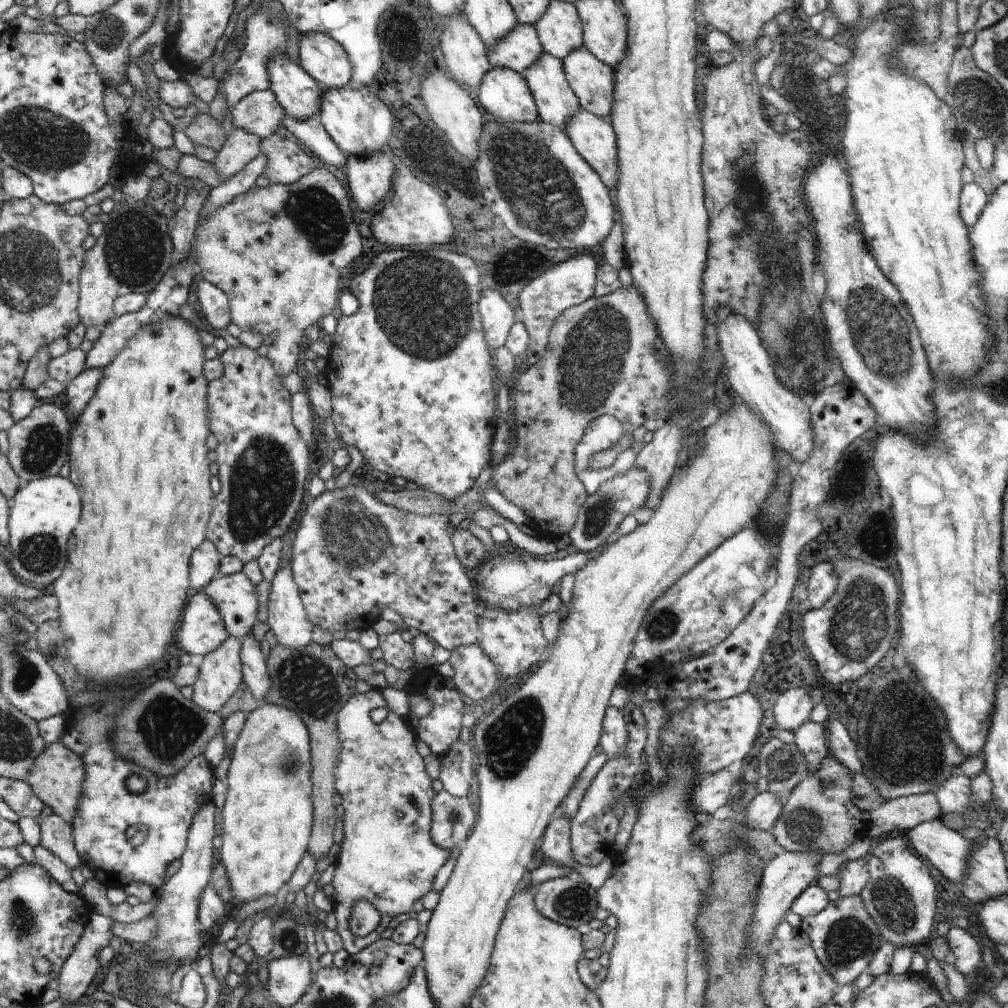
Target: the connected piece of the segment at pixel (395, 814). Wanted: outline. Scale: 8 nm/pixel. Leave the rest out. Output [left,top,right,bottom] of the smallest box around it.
[331,689,450,955]

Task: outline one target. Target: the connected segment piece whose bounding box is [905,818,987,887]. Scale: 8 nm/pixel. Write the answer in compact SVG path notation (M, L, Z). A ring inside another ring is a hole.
M938 818L917 824L905 836L920 858L932 863L958 887L966 872L969 846L972 843L983 843L987 839L986 835L975 840L965 839Z

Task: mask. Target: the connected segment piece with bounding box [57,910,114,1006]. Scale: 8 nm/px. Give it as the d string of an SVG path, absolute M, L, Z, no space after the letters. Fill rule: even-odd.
M96 910L90 915L86 928L80 937L80 940L74 945L72 954L68 957L68 960L63 964L60 974L58 974L58 991L59 998L63 1005L66 1006L71 1002L76 1002L78 998L86 994L88 986L92 984L92 980L96 978L96 972L101 970L100 963L98 962L98 950L108 946L110 939L112 938L112 920L108 915L103 915Z

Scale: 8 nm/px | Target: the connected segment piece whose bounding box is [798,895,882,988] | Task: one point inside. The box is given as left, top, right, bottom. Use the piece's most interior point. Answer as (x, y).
(845, 938)

